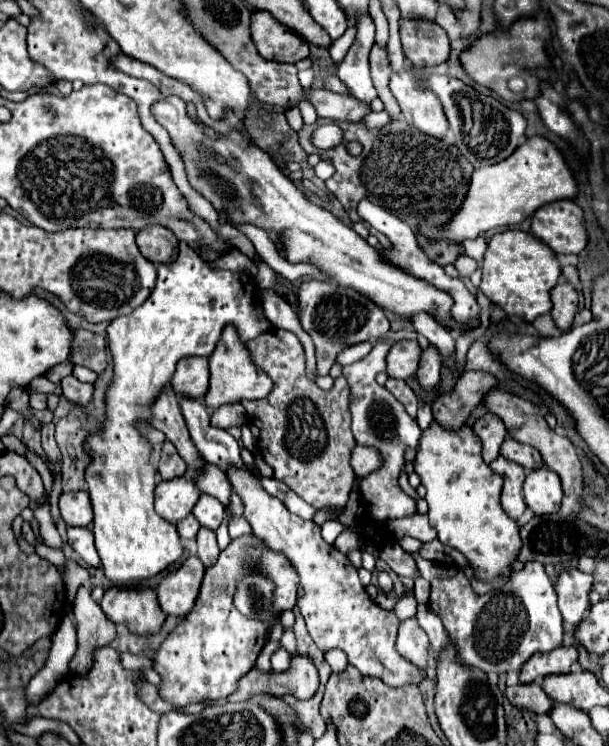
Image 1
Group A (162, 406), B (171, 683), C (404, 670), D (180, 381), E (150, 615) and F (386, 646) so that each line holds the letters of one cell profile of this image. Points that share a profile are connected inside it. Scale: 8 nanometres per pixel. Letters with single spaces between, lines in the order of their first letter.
A
B
C F
D
E

